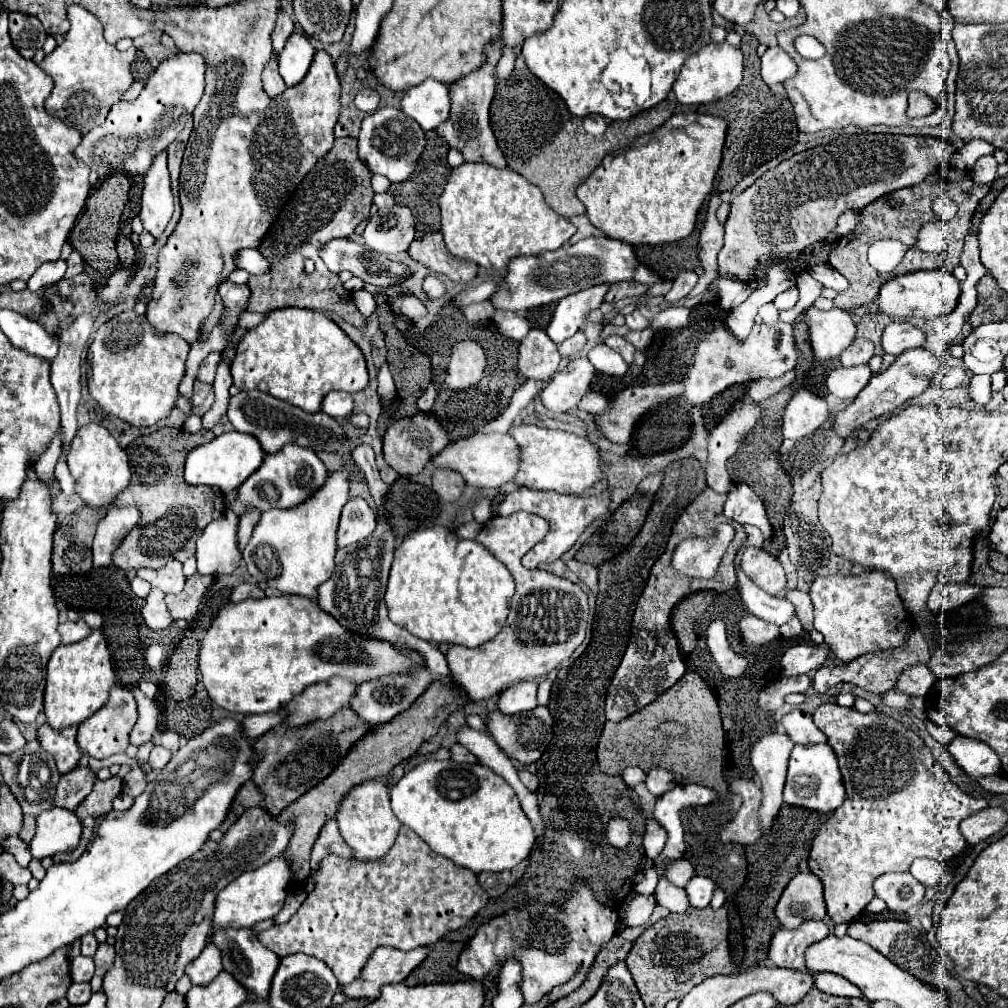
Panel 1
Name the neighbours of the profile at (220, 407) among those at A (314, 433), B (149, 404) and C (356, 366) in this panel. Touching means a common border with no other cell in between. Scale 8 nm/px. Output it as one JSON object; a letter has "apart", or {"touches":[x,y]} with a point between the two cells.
{"A":{"touches":[228,405]},"B":"apart","C":{"touches":[230,375]}}

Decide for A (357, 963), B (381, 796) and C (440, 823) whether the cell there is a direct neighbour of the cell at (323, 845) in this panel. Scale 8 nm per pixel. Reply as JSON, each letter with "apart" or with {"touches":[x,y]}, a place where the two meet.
{"A":{"touches":[329,855]},"B":{"touches":[343,838]},"C":"apart"}

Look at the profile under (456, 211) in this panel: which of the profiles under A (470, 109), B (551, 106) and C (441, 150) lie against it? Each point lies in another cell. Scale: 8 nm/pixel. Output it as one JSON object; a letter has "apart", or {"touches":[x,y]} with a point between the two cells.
{"A":{"touches":[486,163]},"B":{"touches":[553,209]},"C":{"touches":[438,200]}}

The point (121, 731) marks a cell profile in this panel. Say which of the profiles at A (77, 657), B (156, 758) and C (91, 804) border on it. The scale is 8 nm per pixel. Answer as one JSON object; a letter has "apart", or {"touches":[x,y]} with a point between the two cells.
{"A":{"touches":[101,707]},"B":"apart","C":"apart"}

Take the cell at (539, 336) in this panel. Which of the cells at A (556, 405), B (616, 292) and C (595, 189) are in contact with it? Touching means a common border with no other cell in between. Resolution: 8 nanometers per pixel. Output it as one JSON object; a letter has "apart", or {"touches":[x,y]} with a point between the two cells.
{"A":{"touches":[555,373]},"B":"apart","C":"apart"}

